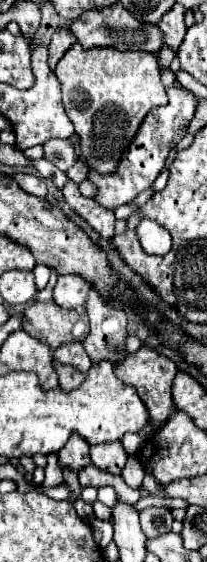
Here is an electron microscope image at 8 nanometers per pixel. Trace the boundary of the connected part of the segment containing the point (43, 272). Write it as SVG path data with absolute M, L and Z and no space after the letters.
M37 264L33 268L33 274L35 274L35 284L37 288L43 288L47 282L49 282L49 268L45 264Z

